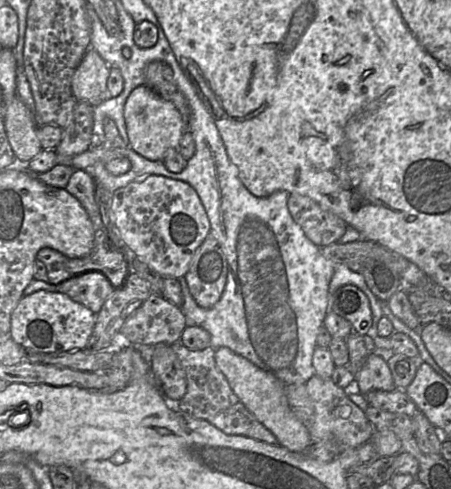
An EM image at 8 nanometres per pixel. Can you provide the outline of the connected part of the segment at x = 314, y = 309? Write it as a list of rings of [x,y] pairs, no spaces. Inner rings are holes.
[[[199,97],[199,100],[194,100],[194,103],[191,103],[191,109],[189,108],[189,115],[186,123],[186,132],[190,132],[193,135],[193,138],[195,141],[195,152],[194,152],[194,155],[188,160],[186,167],[181,172],[169,171],[164,166],[163,161],[149,160],[141,156],[140,154],[136,153],[132,148],[104,146],[103,144],[93,145],[92,147],[88,148],[88,150],[73,156],[70,160],[60,160],[59,164],[68,164],[80,170],[85,169],[85,171],[87,171],[88,174],[94,179],[95,184],[98,187],[102,187],[103,189],[110,192],[111,194],[118,188],[125,187],[126,185],[135,181],[136,179],[141,179],[143,178],[143,176],[148,176],[148,175],[161,175],[175,180],[182,180],[187,182],[191,187],[193,187],[194,190],[197,192],[200,198],[200,201],[206,211],[207,217],[209,219],[210,233],[212,233],[212,235],[219,242],[220,247],[222,248],[226,256],[226,259],[228,262],[228,274],[227,274],[227,282],[225,285],[225,289],[222,293],[221,298],[212,308],[209,308],[209,309],[201,308],[196,304],[196,302],[194,301],[193,297],[190,294],[190,291],[188,289],[188,286],[186,284],[184,277],[178,279],[181,285],[181,292],[183,297],[181,310],[185,316],[186,325],[198,326],[205,329],[210,334],[210,347],[214,349],[217,349],[220,347],[229,348],[234,353],[249,360],[258,368],[273,374],[276,378],[278,378],[281,382],[283,382],[285,386],[306,384],[308,380],[315,375],[315,369],[312,364],[313,353],[317,348],[316,339],[317,339],[319,330],[324,324],[324,320],[327,313],[330,312],[329,285],[334,273],[335,263],[325,258],[321,254],[320,248],[315,244],[313,244],[305,236],[300,226],[294,222],[287,206],[289,193],[285,191],[277,191],[267,197],[256,197],[246,189],[246,187],[243,185],[243,183],[241,182],[238,176],[238,171],[236,166],[229,159],[225,145],[214,123],[214,120],[212,116],[208,113],[205,106],[203,105],[203,102],[200,99],[200,97]],[[118,157],[126,157],[130,161],[131,166],[130,166],[130,169],[124,174],[112,175],[106,170],[105,163],[112,159],[116,159]]]

